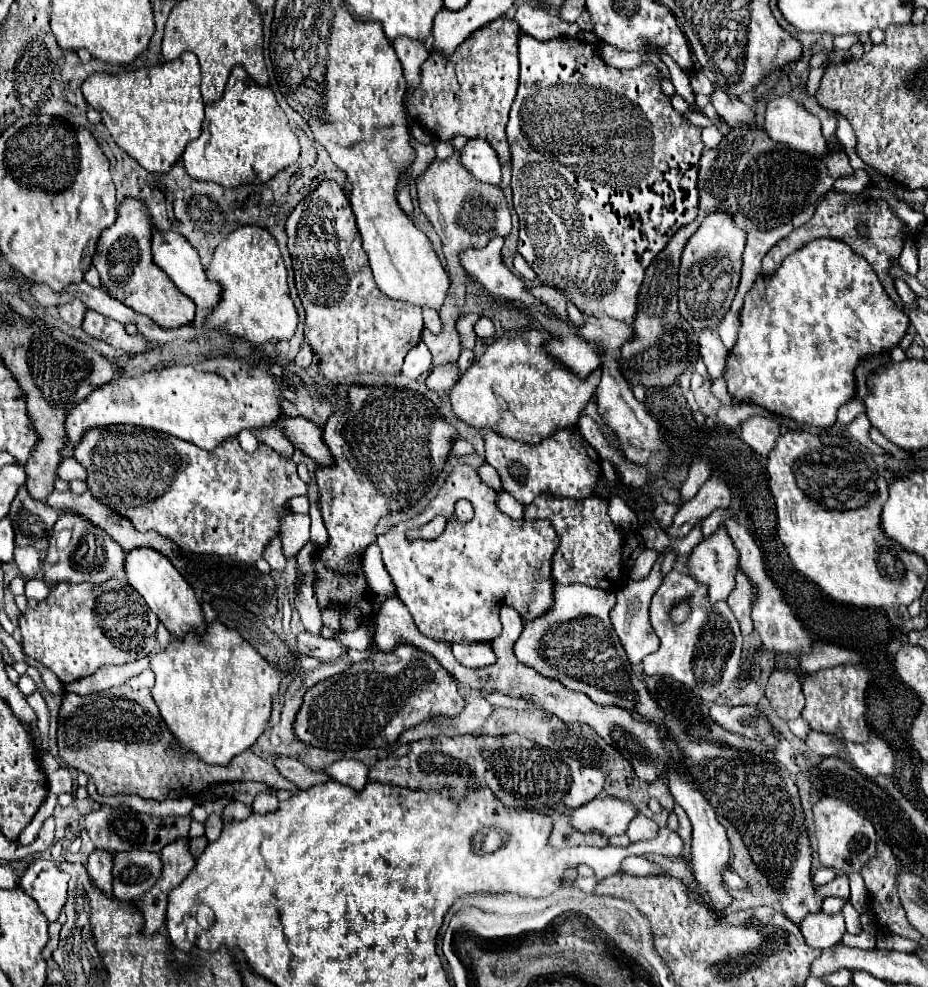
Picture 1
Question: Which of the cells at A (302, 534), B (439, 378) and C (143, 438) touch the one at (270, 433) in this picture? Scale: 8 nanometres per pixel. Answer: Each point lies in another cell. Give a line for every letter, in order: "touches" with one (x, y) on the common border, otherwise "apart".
A: apart
B: apart
C: touches (275, 449)

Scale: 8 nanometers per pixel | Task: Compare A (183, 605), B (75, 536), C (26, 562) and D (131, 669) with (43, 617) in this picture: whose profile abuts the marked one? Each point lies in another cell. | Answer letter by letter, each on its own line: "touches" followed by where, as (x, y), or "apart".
A: touches (143, 598)
B: touches (88, 582)
C: apart
D: touches (105, 665)

